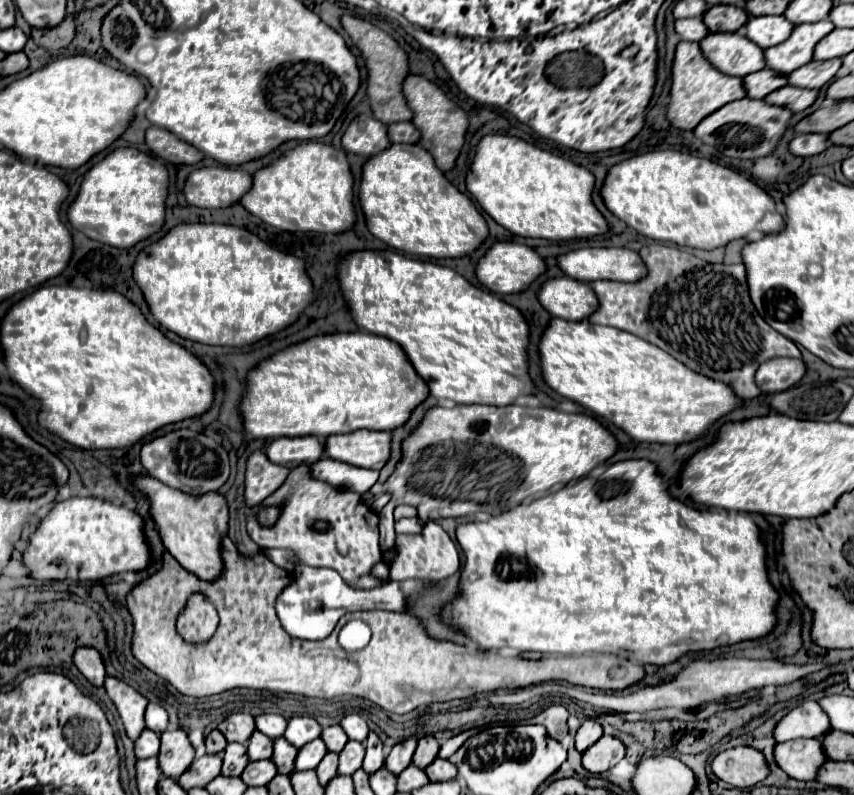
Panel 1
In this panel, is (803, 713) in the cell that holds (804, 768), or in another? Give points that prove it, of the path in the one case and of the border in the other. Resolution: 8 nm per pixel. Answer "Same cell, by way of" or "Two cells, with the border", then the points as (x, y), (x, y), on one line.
Two cells, with the border (777, 743), (787, 742), (798, 738), (822, 738)

